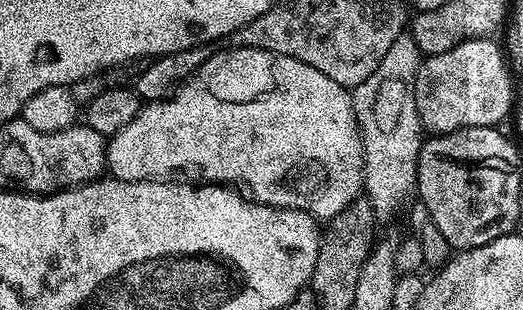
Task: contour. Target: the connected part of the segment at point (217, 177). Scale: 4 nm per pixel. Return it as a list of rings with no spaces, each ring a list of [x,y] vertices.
[[[231,47],[226,50],[216,50],[212,53],[209,61],[198,67],[194,75],[171,98],[158,99],[156,103],[140,106],[133,121],[129,121],[129,125],[125,125],[125,129],[121,129],[116,135],[110,136],[107,145],[107,171],[110,178],[121,181],[146,179],[167,181],[179,176],[187,181],[198,181],[203,185],[238,185],[256,203],[304,211],[312,215],[316,221],[332,219],[334,215],[341,213],[341,209],[345,209],[352,201],[360,198],[363,191],[363,139],[359,136],[359,126],[351,104],[351,91],[337,85],[333,77],[325,77],[321,69],[313,69],[313,65],[305,65],[305,61],[297,61],[293,57],[262,51],[256,47]]]

